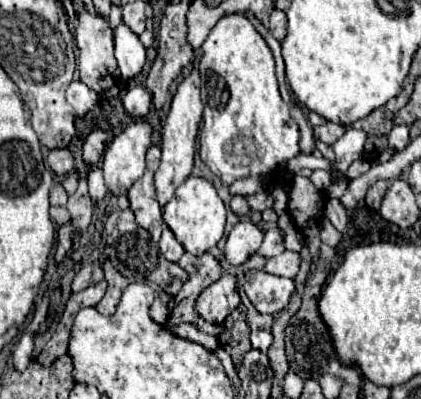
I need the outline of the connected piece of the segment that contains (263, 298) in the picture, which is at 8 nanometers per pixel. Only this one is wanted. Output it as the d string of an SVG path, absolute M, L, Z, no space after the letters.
M249 270L245 272L243 288L257 312L275 314L289 304L295 282L291 278L275 276L265 270Z

